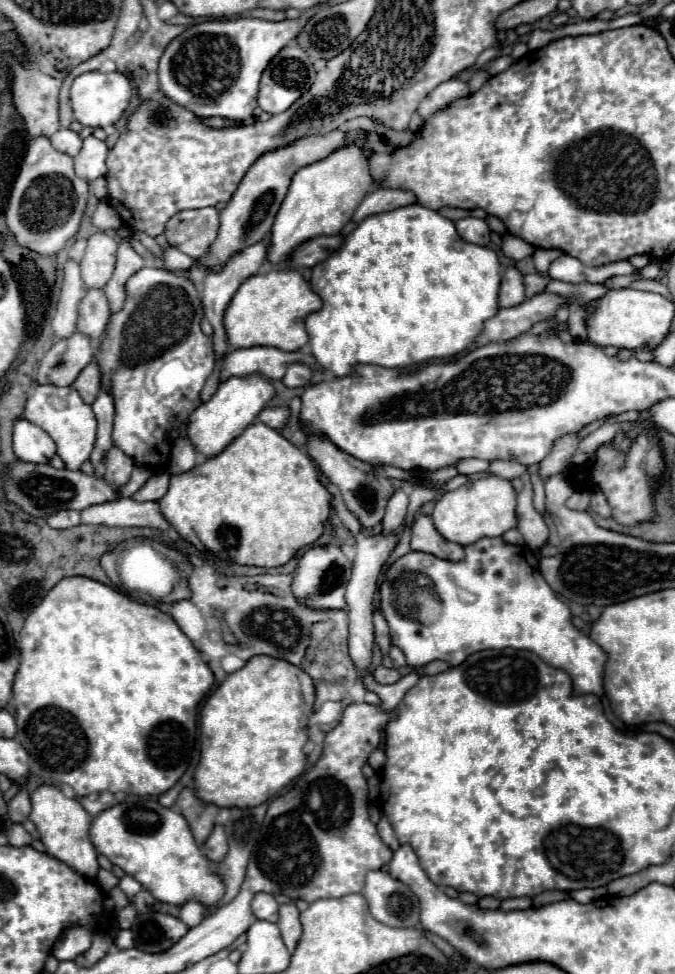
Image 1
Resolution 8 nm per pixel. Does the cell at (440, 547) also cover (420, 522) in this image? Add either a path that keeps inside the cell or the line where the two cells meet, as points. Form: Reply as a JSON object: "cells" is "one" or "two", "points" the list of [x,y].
{"cells":"one","points":[[430,538]]}

